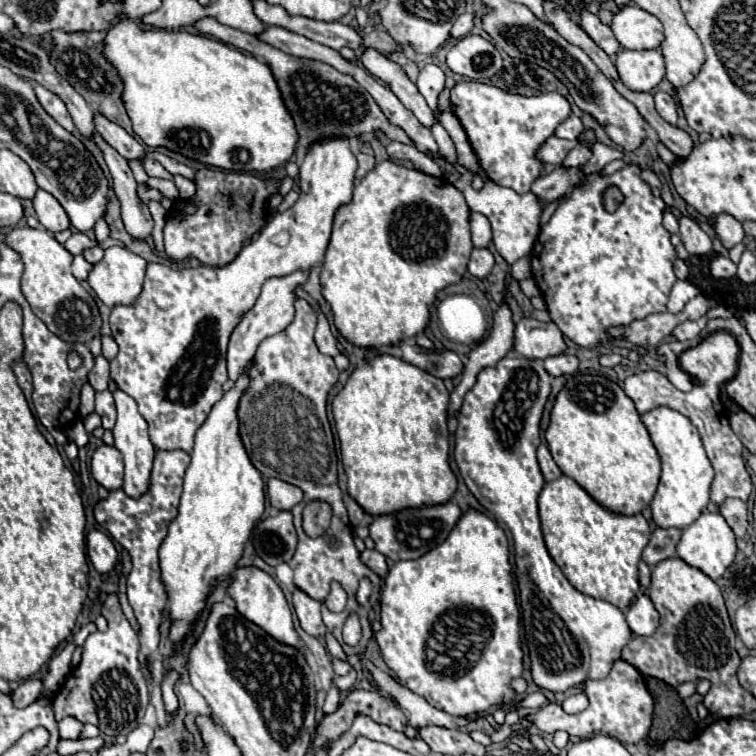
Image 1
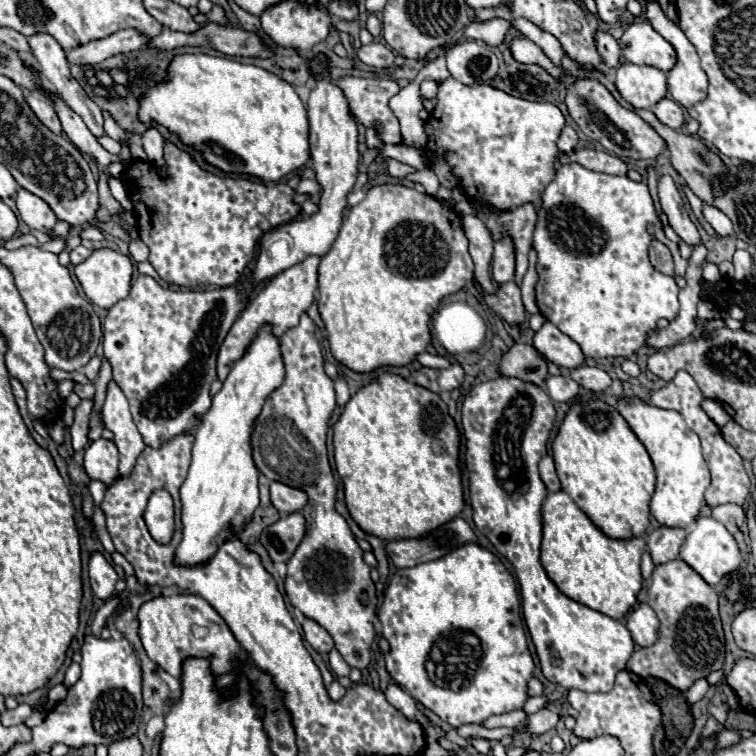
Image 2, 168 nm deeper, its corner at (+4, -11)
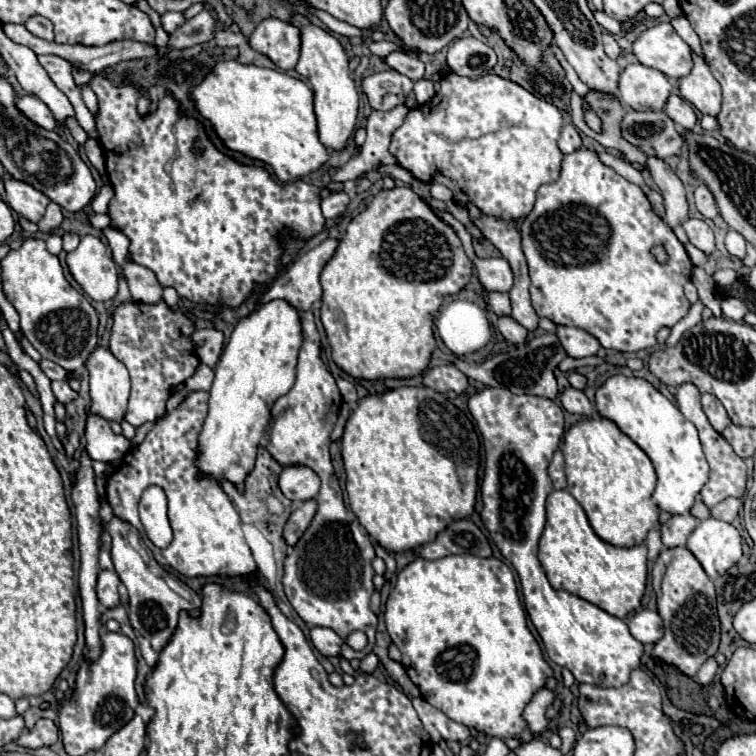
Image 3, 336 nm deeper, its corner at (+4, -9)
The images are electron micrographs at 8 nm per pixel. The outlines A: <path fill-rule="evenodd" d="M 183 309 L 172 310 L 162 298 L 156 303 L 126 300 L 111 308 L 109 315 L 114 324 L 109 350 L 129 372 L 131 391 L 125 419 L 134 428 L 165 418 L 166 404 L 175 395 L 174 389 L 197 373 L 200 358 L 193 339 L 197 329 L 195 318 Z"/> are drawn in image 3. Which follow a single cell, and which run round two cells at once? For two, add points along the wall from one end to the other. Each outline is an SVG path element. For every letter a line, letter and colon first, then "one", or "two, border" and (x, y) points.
A: one

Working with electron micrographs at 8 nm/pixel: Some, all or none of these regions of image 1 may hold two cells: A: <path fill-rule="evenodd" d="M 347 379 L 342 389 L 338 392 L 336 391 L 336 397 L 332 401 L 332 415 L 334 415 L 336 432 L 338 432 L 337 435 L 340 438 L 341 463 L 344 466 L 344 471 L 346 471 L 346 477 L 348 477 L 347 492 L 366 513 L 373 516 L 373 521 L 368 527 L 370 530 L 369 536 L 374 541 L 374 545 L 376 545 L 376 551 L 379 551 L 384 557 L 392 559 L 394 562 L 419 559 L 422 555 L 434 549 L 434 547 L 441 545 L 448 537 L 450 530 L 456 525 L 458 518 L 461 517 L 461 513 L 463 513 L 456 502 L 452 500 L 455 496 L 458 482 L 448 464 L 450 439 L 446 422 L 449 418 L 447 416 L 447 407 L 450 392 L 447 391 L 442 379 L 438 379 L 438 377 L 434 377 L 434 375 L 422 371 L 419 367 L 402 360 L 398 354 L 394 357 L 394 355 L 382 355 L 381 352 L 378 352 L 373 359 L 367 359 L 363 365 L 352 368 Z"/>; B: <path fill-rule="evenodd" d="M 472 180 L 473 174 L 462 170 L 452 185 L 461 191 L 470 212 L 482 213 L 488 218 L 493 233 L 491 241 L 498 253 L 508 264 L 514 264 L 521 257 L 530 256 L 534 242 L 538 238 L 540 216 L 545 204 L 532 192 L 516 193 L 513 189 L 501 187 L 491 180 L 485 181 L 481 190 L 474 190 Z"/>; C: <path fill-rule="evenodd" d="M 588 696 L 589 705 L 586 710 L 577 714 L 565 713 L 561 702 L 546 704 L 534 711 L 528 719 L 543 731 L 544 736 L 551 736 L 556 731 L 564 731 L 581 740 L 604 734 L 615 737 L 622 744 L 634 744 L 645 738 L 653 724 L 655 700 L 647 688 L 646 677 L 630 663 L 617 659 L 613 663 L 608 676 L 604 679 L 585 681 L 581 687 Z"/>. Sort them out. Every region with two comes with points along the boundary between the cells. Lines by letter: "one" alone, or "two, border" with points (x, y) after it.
A: two, border (451, 499), (437, 504), (401, 508), (373, 516)
B: one
C: one

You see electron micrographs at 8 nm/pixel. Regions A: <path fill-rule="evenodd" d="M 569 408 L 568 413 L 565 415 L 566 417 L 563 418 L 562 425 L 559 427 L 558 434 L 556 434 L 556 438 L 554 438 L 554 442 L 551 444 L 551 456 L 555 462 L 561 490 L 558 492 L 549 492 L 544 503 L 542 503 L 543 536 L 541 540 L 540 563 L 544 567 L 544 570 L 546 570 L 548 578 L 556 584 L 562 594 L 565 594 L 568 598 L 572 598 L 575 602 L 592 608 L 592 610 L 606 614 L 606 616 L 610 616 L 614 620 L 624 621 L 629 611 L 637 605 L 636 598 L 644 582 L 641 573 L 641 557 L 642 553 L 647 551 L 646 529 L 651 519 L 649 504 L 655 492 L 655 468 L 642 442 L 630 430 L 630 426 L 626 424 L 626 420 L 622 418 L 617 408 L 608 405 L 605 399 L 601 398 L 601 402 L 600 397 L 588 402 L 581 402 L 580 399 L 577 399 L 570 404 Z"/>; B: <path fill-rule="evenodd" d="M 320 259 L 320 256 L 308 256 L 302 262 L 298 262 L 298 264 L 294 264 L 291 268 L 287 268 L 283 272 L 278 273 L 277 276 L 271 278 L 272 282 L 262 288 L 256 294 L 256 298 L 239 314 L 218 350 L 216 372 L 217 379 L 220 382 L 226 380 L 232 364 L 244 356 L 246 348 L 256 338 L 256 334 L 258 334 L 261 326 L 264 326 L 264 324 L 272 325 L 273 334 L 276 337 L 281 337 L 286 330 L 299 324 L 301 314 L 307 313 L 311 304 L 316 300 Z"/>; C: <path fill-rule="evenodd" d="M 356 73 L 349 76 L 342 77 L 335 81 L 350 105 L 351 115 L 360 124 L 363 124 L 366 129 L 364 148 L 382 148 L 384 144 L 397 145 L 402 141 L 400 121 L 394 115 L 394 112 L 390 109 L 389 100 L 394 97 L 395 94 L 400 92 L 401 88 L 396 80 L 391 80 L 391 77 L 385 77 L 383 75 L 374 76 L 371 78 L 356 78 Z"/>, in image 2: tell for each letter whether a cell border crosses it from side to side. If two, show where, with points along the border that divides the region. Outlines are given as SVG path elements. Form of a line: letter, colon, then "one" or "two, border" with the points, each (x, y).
A: two, border (561, 490), (609, 537), (627, 539), (634, 536), (645, 536)
B: one
C: two, border (367, 129), (373, 127), (385, 143)

